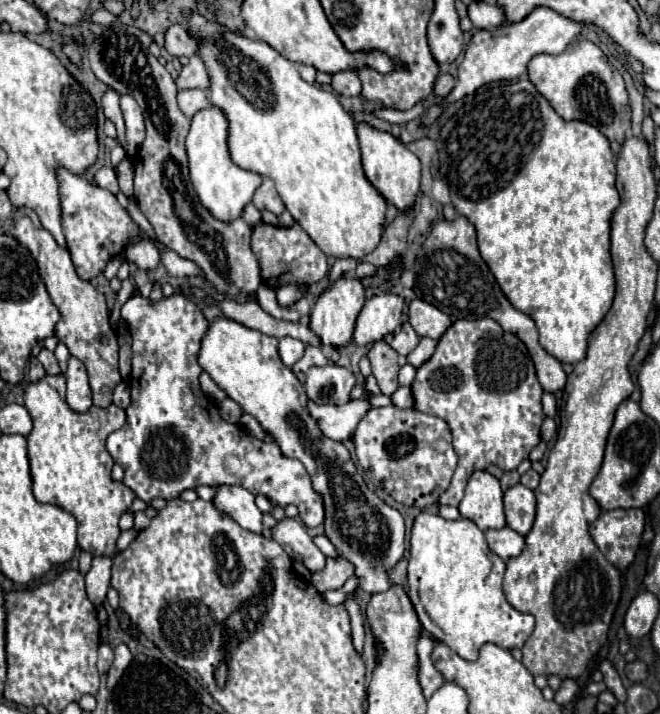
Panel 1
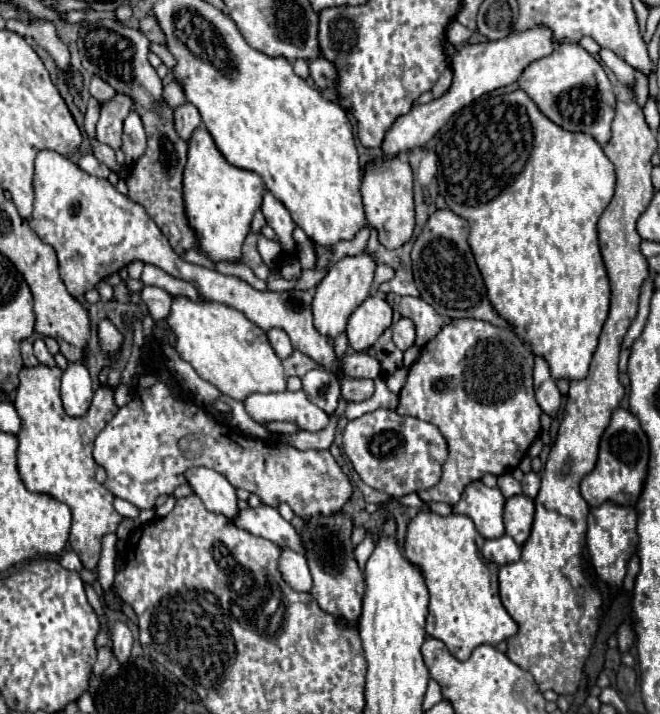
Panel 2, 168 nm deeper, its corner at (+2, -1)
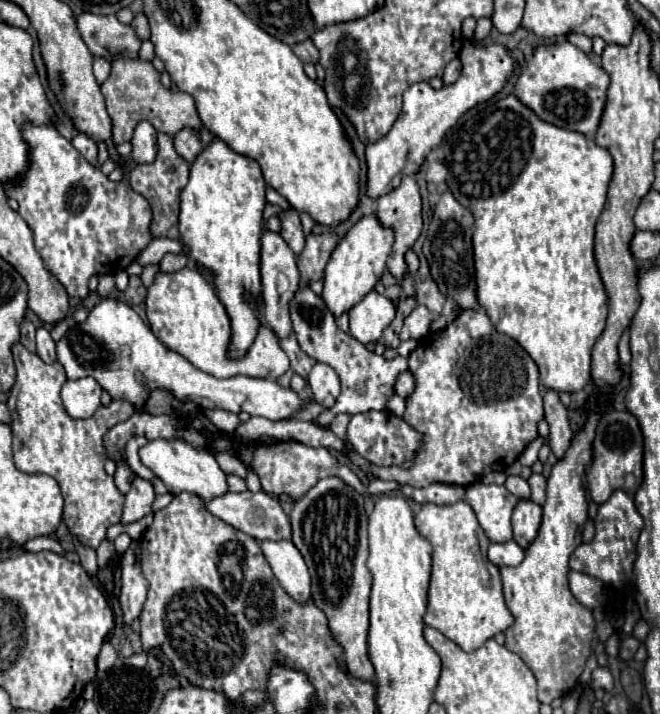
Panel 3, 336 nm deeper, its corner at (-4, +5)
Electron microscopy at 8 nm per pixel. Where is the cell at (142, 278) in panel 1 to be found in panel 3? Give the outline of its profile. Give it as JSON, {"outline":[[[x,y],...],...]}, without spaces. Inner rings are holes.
{"outline":[[[21,344],[13,346],[17,382],[9,392],[7,406],[11,408],[13,458],[15,466],[27,474],[47,474],[57,480],[65,498],[63,522],[83,546],[93,550],[105,540],[107,528],[121,522],[123,494],[113,484],[113,478],[103,470],[103,432],[117,422],[127,420],[135,410],[127,400],[111,400],[109,406],[99,406],[87,420],[71,418],[61,402],[61,386],[67,380],[59,362],[45,364],[37,354]]]}

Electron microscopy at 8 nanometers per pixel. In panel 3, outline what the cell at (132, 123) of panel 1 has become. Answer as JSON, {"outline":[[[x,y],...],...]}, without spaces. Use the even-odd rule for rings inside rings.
{"outline":[[[139,122],[135,126],[133,138],[131,138],[131,158],[135,160],[135,164],[145,164],[155,160],[155,152],[157,152],[157,136],[155,136],[155,128],[149,122]]]}

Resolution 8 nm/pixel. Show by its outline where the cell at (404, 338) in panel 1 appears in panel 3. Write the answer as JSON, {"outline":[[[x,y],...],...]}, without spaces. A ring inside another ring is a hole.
{"outline":[[[417,306],[407,318],[405,318],[405,324],[403,324],[403,330],[399,334],[401,340],[409,340],[409,338],[423,338],[429,334],[429,328],[431,328],[431,322],[433,322],[433,314],[425,308],[425,306]]]}

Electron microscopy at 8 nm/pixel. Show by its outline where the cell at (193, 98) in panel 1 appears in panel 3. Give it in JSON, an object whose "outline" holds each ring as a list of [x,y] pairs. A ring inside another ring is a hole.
{"outline":[[[183,128],[175,134],[175,150],[187,160],[193,162],[195,156],[203,150],[203,142],[193,128]]]}

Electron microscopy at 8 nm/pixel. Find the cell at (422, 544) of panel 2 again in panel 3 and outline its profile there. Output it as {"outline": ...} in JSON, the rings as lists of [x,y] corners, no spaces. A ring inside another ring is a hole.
{"outline":[[[463,500],[451,506],[423,504],[415,516],[415,526],[419,534],[433,546],[429,604],[423,618],[425,624],[445,634],[465,652],[477,650],[485,640],[513,626],[515,618],[505,606],[499,568],[481,554],[481,526],[473,508]]]}

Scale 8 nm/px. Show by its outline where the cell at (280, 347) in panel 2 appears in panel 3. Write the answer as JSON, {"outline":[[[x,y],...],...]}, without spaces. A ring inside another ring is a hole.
{"outline":[[[265,232],[261,238],[261,286],[263,286],[263,320],[271,326],[271,330],[279,338],[287,338],[293,334],[291,318],[287,312],[287,304],[295,290],[299,288],[299,270],[295,262],[293,250],[287,246],[287,242],[277,232]]]}

